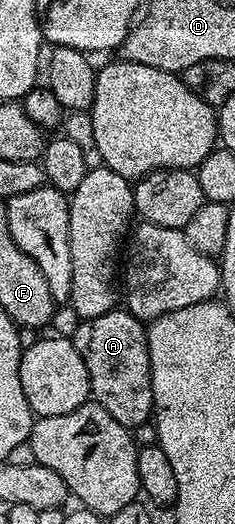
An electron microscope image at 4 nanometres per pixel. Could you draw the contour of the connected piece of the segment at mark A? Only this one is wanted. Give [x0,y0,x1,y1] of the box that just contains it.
[72,308,154,428]

